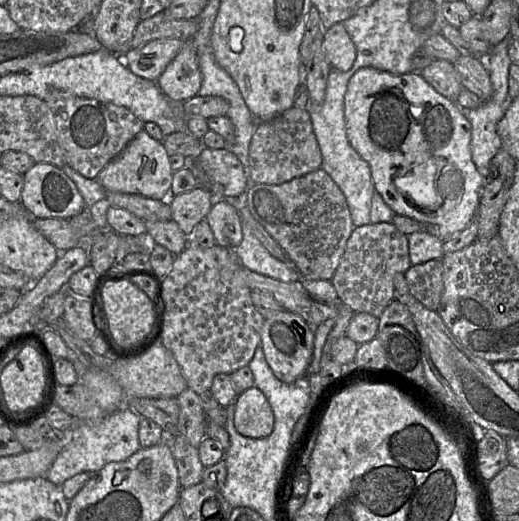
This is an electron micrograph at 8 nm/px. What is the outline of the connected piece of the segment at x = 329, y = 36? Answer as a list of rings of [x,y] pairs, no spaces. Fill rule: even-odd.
[[[342,22],[324,31],[322,48],[332,69],[345,72],[352,67],[356,47]]]

